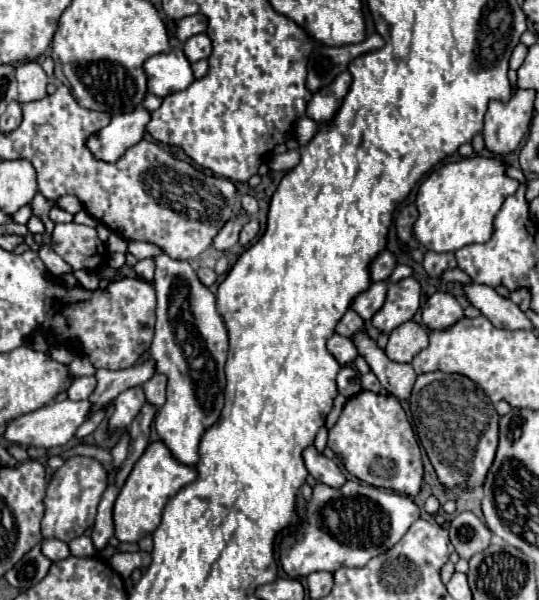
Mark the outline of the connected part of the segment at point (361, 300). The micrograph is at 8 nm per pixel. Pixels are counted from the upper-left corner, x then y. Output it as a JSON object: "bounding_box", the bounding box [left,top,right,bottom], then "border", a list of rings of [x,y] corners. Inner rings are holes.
{"bounding_box":[352,282,386,322],"border":[[[372,282],[368,286],[368,290],[360,292],[354,300],[352,300],[352,308],[360,314],[360,318],[364,322],[368,322],[384,304],[386,300],[386,282]]]}

